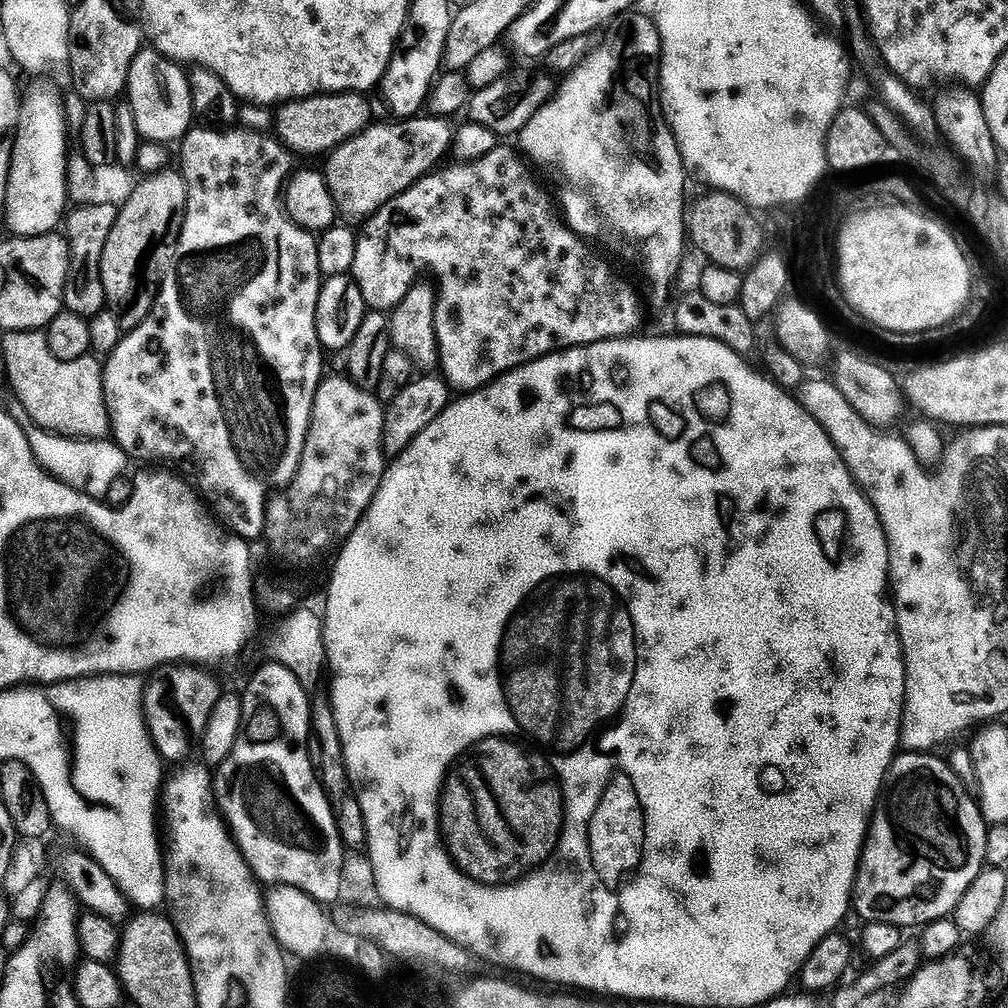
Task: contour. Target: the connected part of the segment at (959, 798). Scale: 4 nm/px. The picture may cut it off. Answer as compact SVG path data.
M909 751L897 755L884 778L884 789L876 801L876 810L860 852L854 911L868 924L892 924L901 930L919 929L935 920L951 917L970 882L974 882L986 867L990 847L988 831L990 825L980 811L977 797L968 792L947 759Z

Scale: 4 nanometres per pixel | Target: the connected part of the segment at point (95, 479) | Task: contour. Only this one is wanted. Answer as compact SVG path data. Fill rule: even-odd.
M29 423L26 431L36 462L50 476L55 476L67 488L73 488L82 496L104 498L104 495L116 484L116 479L130 464L129 457L111 439L80 440L68 439L65 436L52 435L36 423Z

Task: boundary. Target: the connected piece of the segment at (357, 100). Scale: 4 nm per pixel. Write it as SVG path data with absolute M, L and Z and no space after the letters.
M330 92L307 96L304 100L289 100L275 109L275 135L293 154L301 152L304 156L323 157L373 123L372 108L364 100L367 99L359 92Z

